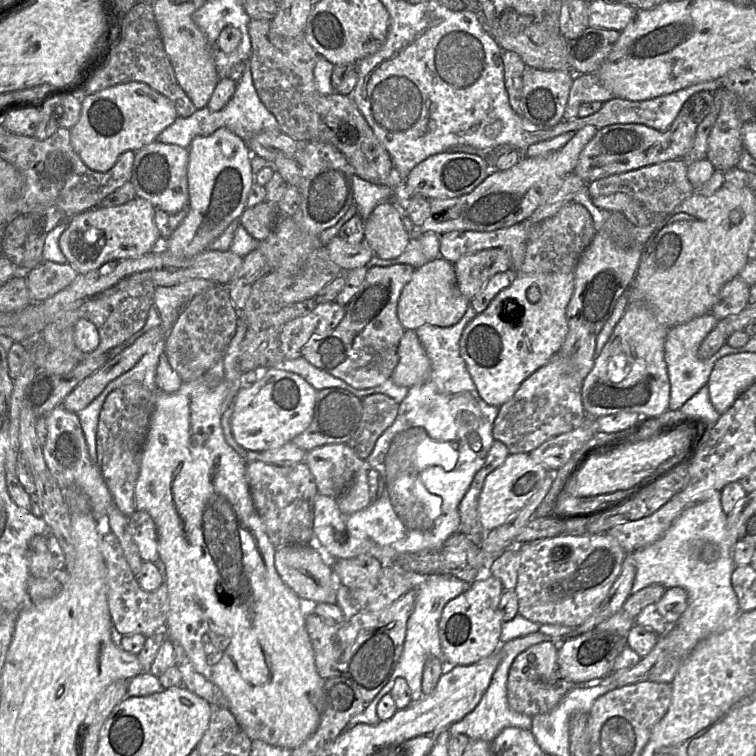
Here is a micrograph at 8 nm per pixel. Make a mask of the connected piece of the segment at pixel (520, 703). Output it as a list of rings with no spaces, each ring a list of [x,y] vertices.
[[[540,642],[521,652],[512,663],[507,683],[508,703],[516,712],[534,717],[553,710],[574,685],[560,674],[558,644]]]

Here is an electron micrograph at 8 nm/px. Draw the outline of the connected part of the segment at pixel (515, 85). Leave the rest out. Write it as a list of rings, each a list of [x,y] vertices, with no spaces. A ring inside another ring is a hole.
[[[503,50],[502,60],[504,64],[504,83],[509,103],[518,115],[522,115],[522,77],[526,65],[517,53],[509,50]]]

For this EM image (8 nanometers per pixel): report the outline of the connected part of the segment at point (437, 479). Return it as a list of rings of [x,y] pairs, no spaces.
[[[469,303],[466,313],[457,324],[451,327],[426,324],[415,331],[430,361],[430,375],[424,383],[409,388],[405,398],[398,404],[395,421],[378,438],[366,459],[370,467],[379,473],[379,499],[371,502],[367,508],[345,516],[336,498],[320,493],[317,495],[314,542],[324,547],[329,562],[334,554],[347,555],[348,559],[369,555],[379,560],[382,567],[394,566],[398,555],[439,549],[451,535],[461,530],[459,505],[474,476],[486,461],[494,441],[493,424],[499,412],[499,407],[487,404],[479,395],[460,353],[461,335],[476,315]]]

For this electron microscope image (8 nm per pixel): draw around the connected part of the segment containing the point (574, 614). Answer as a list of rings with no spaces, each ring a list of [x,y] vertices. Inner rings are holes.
[[[607,532],[584,535],[558,535],[519,544],[520,565],[514,589],[519,602],[518,614],[543,624],[558,624],[577,628],[600,606],[618,579],[627,553]]]

